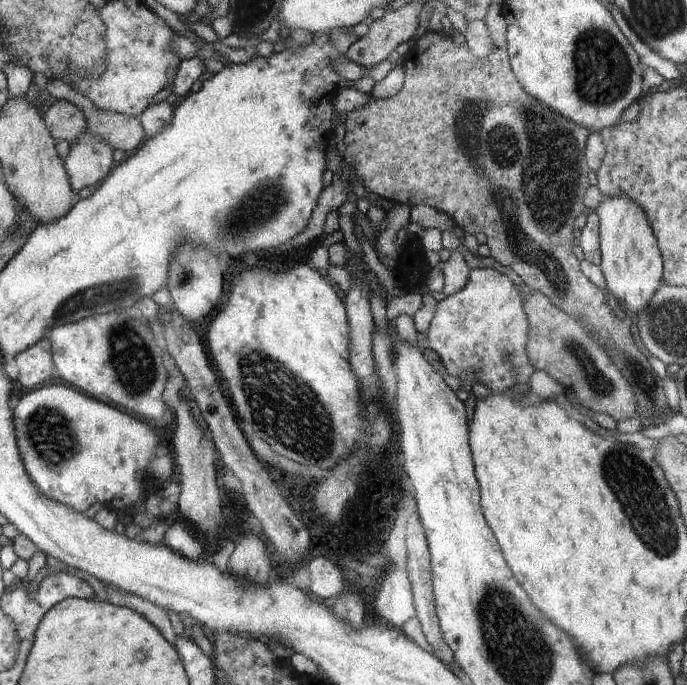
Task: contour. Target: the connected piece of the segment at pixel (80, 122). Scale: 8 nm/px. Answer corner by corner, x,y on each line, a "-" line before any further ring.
64,99
54,102
42,120
56,142
74,142
87,131
87,122
82,110

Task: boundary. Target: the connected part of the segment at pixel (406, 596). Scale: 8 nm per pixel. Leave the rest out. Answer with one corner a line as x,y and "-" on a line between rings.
390,560
374,602
374,613
397,629
402,629
404,622
416,616
412,584
406,568
407,561
395,564

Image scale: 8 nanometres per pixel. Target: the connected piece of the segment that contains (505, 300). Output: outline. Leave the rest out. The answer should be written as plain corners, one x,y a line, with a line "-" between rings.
486,267
470,269
468,284
438,303
426,336
448,374
462,378
464,386
480,382
501,393
515,384
528,383
535,371
526,354
528,332
517,286
502,272

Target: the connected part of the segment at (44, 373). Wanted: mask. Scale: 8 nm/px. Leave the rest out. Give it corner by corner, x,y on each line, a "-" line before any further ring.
42,339
32,348
26,348
14,358
18,366
17,384
24,388
34,388
54,377
54,360
49,339

